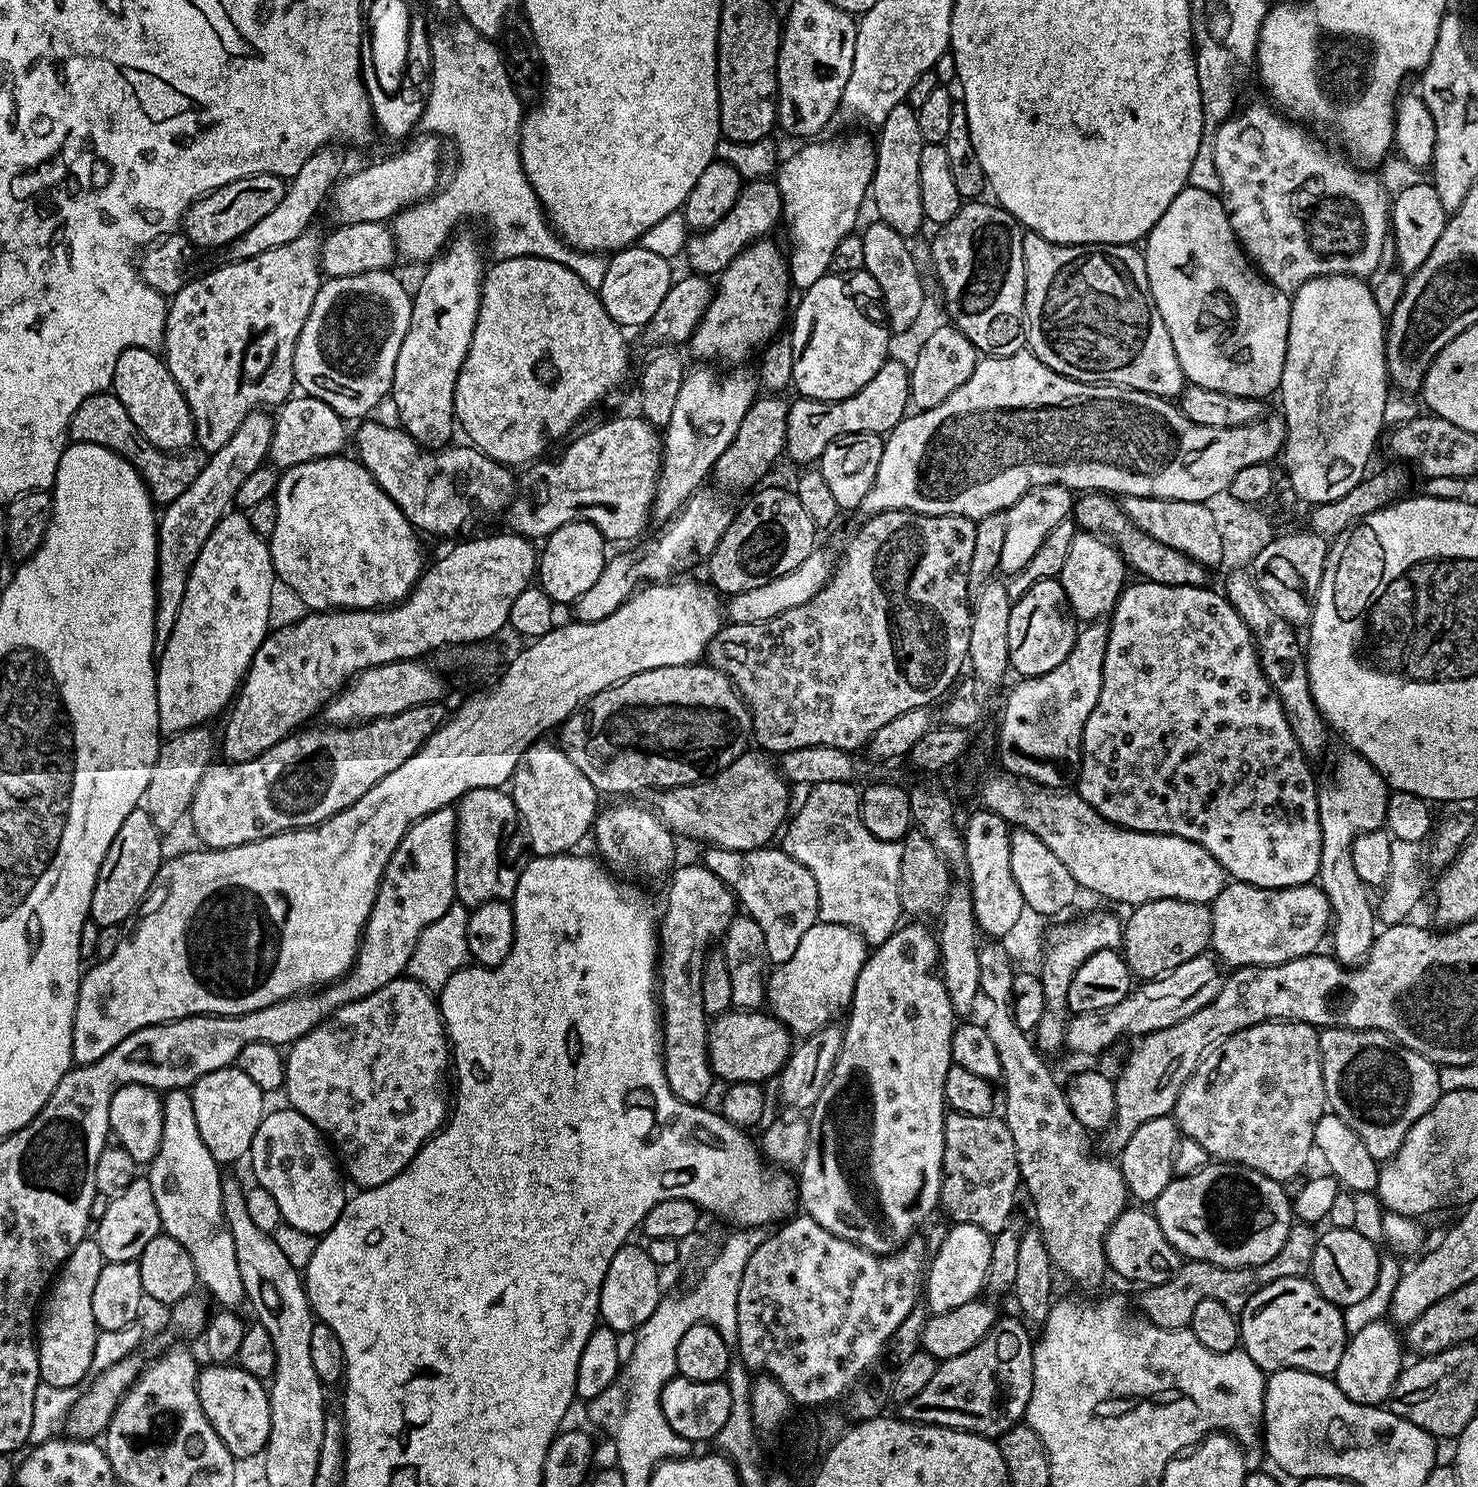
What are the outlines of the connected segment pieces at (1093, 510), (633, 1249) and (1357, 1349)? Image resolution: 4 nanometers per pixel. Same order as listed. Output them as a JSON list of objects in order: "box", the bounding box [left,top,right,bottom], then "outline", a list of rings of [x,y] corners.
[{"box":[1072,493,1210,587],"outline":[[[1083,493],[1073,503],[1072,516],[1079,529],[1102,536],[1106,535],[1112,539],[1125,565],[1131,571],[1136,570],[1142,575],[1139,577],[1151,583],[1196,587],[1205,587],[1209,583],[1210,572],[1204,564],[1184,556],[1181,552],[1158,542],[1153,536],[1146,535],[1144,531],[1135,528],[1119,501],[1107,493]]]},{"box":[599,1242,662,1334],"outline":[[[633,1242],[625,1243],[610,1258],[610,1270],[606,1270],[606,1278],[600,1287],[600,1314],[599,1319],[603,1327],[612,1328],[618,1334],[635,1333],[654,1314],[654,1310],[660,1304],[662,1291],[660,1292],[661,1269],[654,1262],[650,1262],[650,1254],[647,1247],[640,1248]]]},{"box":[1334,1319,1404,1405],"outline":[[[1378,1319],[1350,1336],[1334,1373],[1336,1385],[1350,1398],[1359,1404],[1383,1405],[1392,1394],[1396,1379],[1400,1377],[1404,1356],[1400,1353],[1402,1340],[1396,1337],[1397,1329],[1391,1323]]]}]

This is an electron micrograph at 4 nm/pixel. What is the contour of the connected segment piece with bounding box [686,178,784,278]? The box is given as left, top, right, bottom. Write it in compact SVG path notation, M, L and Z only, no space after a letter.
M768 178L747 181L741 187L740 196L726 214L726 218L722 218L722 222L689 235L686 245L686 257L688 256L688 264L692 267L689 269L698 276L719 277L743 248L767 237L771 233L768 231L776 223L781 223L783 210L780 189L775 182Z

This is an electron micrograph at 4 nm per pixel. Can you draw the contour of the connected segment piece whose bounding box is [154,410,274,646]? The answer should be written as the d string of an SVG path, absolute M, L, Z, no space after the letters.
M267 411L251 412L234 430L234 438L226 442L216 452L211 453L202 466L202 474L174 498L174 502L163 505L158 516L156 529L156 643L163 646L174 630L178 610L182 610L182 598L186 595L186 582L194 562L198 562L198 553L206 546L206 538L218 526L218 522L233 507L238 486L254 474L254 470L265 467L268 451L272 445L272 426L274 423Z

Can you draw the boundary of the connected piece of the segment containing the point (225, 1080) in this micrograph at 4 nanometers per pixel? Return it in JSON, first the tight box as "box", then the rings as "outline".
{"box":[190,1066,266,1166],"outline":[[[237,1066],[214,1070],[198,1078],[190,1091],[198,1134],[202,1134],[202,1142],[206,1142],[206,1150],[214,1154],[216,1163],[227,1166],[243,1156],[245,1159],[252,1151],[254,1134],[258,1134],[258,1126],[266,1114],[266,1092]]]}

